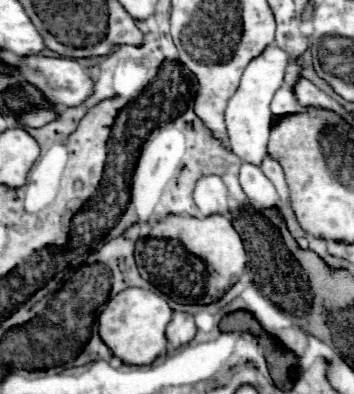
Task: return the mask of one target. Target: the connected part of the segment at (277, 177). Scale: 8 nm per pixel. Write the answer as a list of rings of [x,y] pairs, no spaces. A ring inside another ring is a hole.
[[[266,154],[266,158],[262,160],[262,170],[264,170],[264,174],[272,180],[272,184],[276,186],[280,198],[282,198],[282,200],[288,200],[288,186],[286,186],[284,172],[282,172],[282,168],[280,168],[280,162],[278,162],[278,160],[272,160],[272,156]]]

